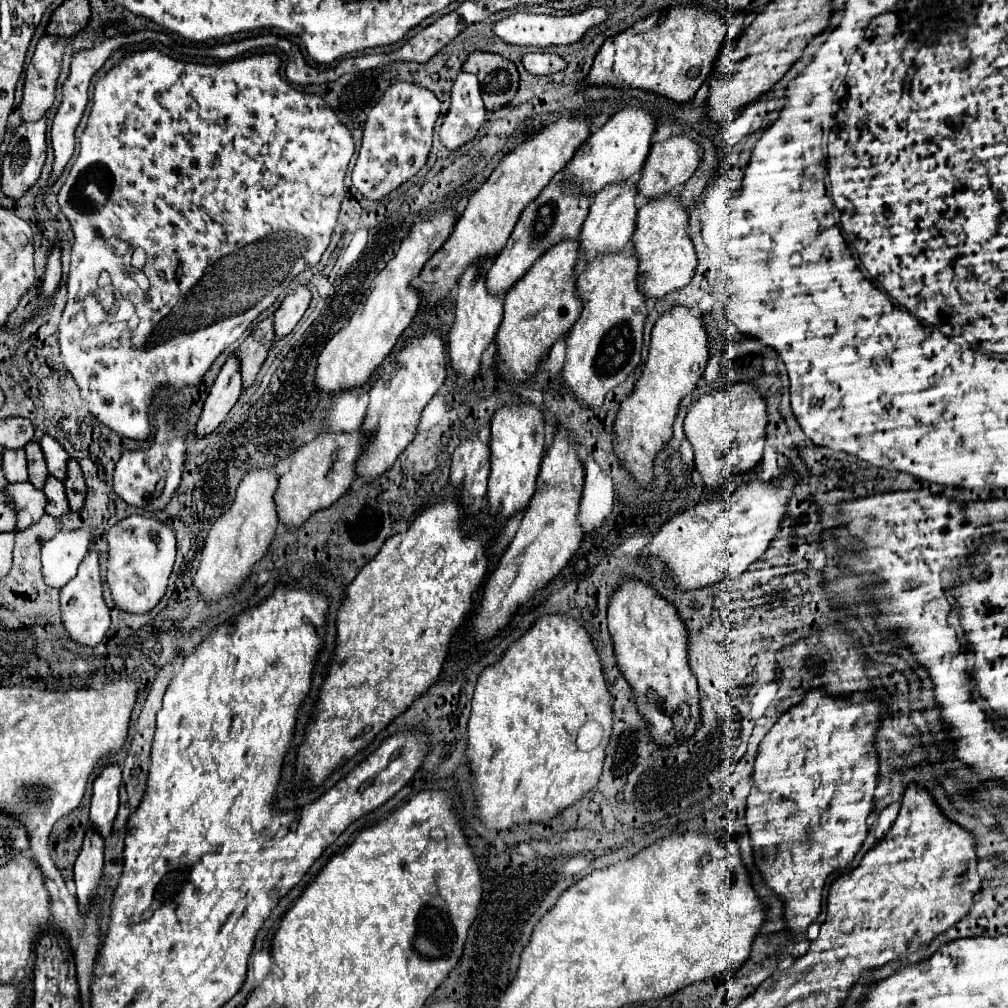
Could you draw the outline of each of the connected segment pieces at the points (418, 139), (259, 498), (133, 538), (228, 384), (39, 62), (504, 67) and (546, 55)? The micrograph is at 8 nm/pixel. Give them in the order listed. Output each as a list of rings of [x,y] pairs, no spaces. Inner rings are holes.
[[[394,82],[374,104],[364,124],[358,160],[352,170],[352,184],[370,200],[380,200],[410,180],[426,162],[432,146],[434,122],[440,114],[440,100],[424,86]]]
[[[262,466],[248,472],[236,490],[236,500],[230,510],[212,524],[202,550],[198,574],[194,578],[196,590],[206,600],[218,600],[234,592],[248,578],[252,566],[266,554],[268,544],[272,542],[278,528],[278,514],[274,502],[278,478],[280,476],[276,474],[274,466]]]
[[[128,516],[108,532],[108,586],[118,608],[148,612],[166,592],[168,576],[176,560],[176,532],[156,518]],[[126,560],[126,562],[124,562]]]
[[[230,354],[226,364],[222,366],[214,386],[210,388],[210,394],[204,402],[202,416],[196,424],[196,434],[204,436],[214,432],[230,412],[230,408],[236,404],[238,396],[242,394],[242,378],[240,378],[240,360],[236,354]]]
[[[46,34],[38,40],[32,64],[28,66],[24,80],[24,100],[20,106],[24,122],[38,120],[54,104],[64,48],[66,48],[66,38],[60,36]]]
[[[472,52],[462,66],[464,72],[474,72],[480,80],[482,100],[488,110],[498,110],[512,102],[518,90],[518,70],[514,62],[500,54]]]
[[[550,52],[524,54],[524,56],[522,56],[522,64],[524,64],[524,68],[526,68],[530,74],[536,74],[536,76],[554,74],[554,72],[566,68],[564,58],[558,56],[558,54],[550,54]]]

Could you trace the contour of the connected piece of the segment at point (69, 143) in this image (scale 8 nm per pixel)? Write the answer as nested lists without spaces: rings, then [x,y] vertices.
[[[112,40],[112,42],[104,42],[96,48],[90,48],[90,50],[82,50],[78,54],[74,54],[74,60],[72,60],[72,68],[70,68],[70,76],[68,80],[64,82],[64,100],[54,116],[54,122],[52,122],[52,130],[50,130],[50,136],[52,136],[52,146],[54,146],[54,164],[52,164],[52,174],[50,178],[60,178],[64,166],[68,164],[72,152],[74,152],[74,130],[84,114],[84,108],[88,104],[88,86],[90,86],[90,78],[102,68],[102,64],[112,56],[114,50],[120,48],[120,42],[118,40]]]

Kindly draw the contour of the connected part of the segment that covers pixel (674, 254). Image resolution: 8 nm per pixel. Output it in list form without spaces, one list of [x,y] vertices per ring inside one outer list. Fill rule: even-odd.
[[[662,194],[658,198],[648,200],[638,210],[636,232],[632,242],[636,256],[640,258],[638,286],[648,298],[662,298],[672,290],[684,288],[692,280],[698,258],[694,252],[694,244],[688,236],[688,212],[682,206],[678,194]]]

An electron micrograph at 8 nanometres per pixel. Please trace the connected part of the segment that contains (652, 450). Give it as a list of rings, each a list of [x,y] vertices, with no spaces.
[[[676,304],[658,318],[652,328],[650,354],[644,372],[640,382],[636,382],[636,392],[632,392],[632,396],[620,404],[614,430],[616,456],[624,460],[624,466],[632,472],[640,486],[648,486],[652,482],[652,460],[656,452],[670,440],[678,404],[702,378],[708,356],[708,334],[702,316],[694,316],[690,308]]]

